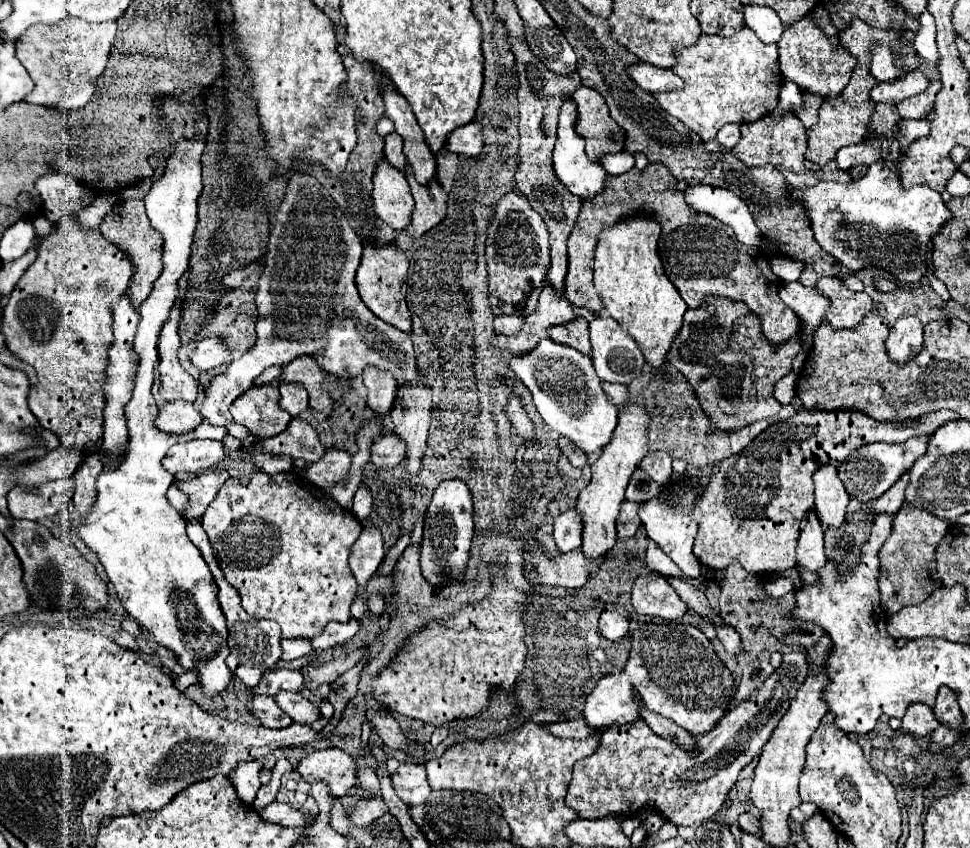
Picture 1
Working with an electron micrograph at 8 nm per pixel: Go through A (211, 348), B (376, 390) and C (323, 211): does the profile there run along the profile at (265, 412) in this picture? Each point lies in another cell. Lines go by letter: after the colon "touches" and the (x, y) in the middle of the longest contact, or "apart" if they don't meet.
A: apart
B: apart
C: touches (234, 401)

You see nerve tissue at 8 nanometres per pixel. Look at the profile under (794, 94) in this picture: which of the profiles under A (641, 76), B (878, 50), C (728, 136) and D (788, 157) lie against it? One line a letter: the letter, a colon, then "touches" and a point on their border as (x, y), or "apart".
A: apart
B: apart
C: apart
D: touches (783, 113)

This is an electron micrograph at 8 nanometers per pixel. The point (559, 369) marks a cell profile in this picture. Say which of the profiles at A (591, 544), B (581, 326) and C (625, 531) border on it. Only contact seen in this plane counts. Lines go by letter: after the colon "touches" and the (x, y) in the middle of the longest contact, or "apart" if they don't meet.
A: touches (614, 428)
B: touches (570, 347)
C: apart

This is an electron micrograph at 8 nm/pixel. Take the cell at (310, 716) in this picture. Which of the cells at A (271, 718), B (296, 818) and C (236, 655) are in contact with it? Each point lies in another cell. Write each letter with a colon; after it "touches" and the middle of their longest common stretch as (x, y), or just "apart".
A: touches (283, 710)
B: apart
C: apart

